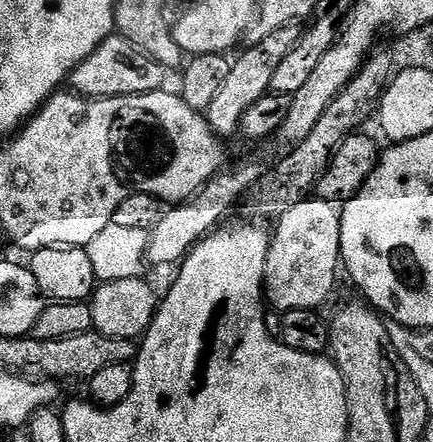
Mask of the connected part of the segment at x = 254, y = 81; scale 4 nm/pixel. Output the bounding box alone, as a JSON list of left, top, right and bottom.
[204,25,300,137]

